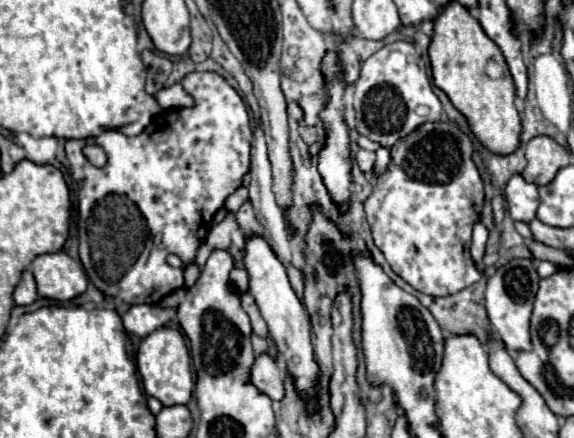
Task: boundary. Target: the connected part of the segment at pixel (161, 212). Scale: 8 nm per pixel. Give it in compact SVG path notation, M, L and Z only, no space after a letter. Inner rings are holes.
M212 71L190 73L180 81L180 85L186 89L188 95L192 95L196 105L170 109L170 119L168 115L160 115L154 123L154 131L142 131L136 137L128 137L120 131L106 131L98 137L78 141L70 139L66 143L66 157L70 161L72 177L80 185L80 261L90 281L102 293L122 298L130 305L158 305L168 293L184 287L184 267L194 263L196 253L210 231L214 215L218 213L218 209L224 207L224 201L244 183L244 175L250 171L252 131L248 109L242 97L224 81L224 77ZM86 145L98 145L104 149L108 157L104 167L94 167L86 159L86 155L82 153ZM170 253L180 257L182 267L174 269L166 263L166 257Z

